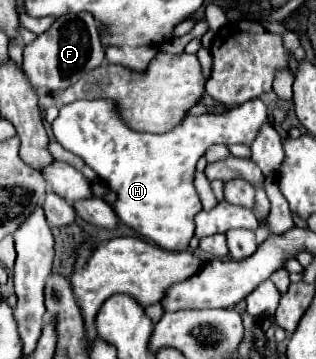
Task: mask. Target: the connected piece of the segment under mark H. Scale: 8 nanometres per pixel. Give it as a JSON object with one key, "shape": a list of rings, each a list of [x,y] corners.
{"shape":[[[91,99],[91,101],[73,101],[69,105],[63,105],[59,111],[59,117],[53,121],[53,133],[55,133],[55,139],[67,151],[79,155],[97,173],[97,177],[103,179],[111,187],[111,191],[115,191],[117,199],[115,199],[113,211],[125,225],[129,225],[133,231],[151,239],[153,243],[157,243],[159,247],[167,251],[185,251],[189,247],[191,237],[195,235],[193,219],[203,209],[201,199],[193,185],[197,159],[201,159],[213,144],[251,145],[267,121],[269,119],[267,119],[265,103],[261,99],[251,99],[239,107],[229,109],[223,115],[189,115],[173,131],[155,135],[145,131],[139,133],[127,127],[127,123],[117,111],[117,103],[105,101],[105,99]]]}

